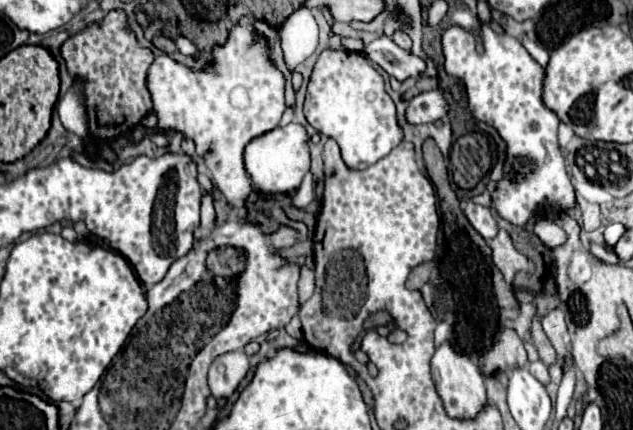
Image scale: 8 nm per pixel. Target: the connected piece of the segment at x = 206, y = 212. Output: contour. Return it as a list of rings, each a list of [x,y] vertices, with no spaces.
[[[204,194],[204,196],[202,196],[200,222],[202,222],[204,228],[212,228],[212,226],[214,226],[214,220],[216,220],[216,214],[214,214],[214,206],[212,206],[212,196],[210,196],[210,194]]]

